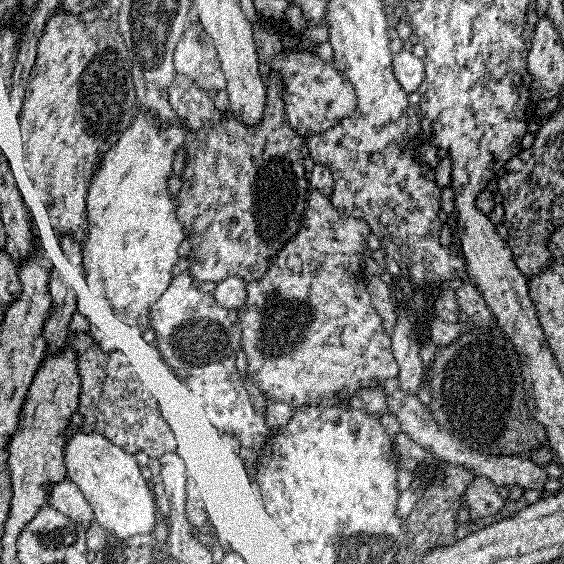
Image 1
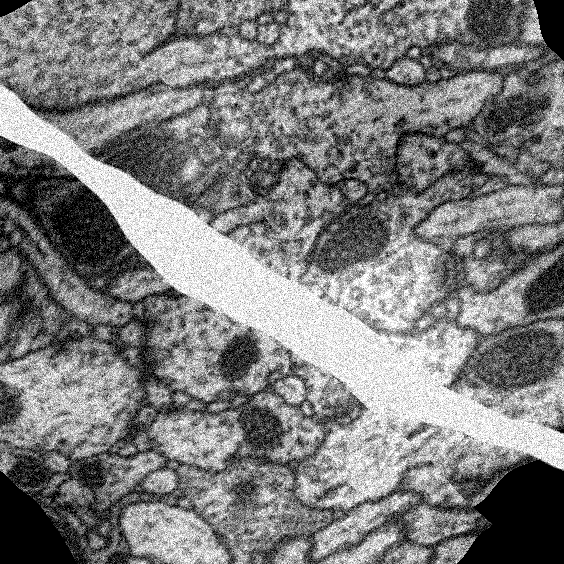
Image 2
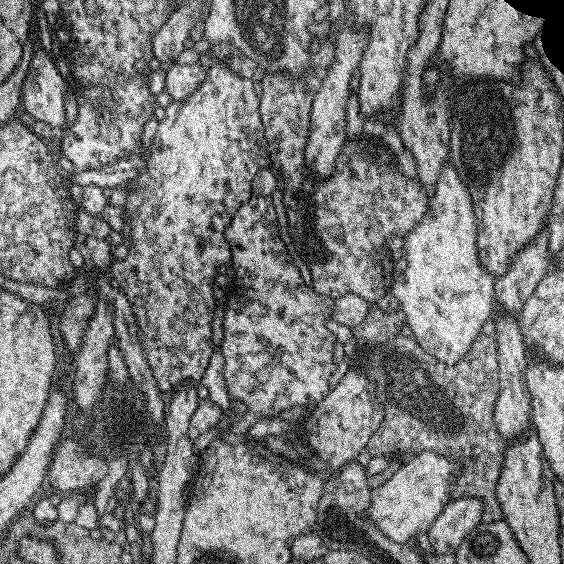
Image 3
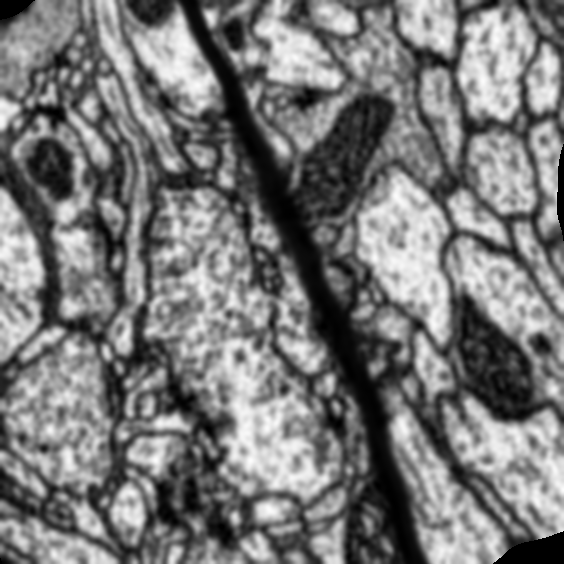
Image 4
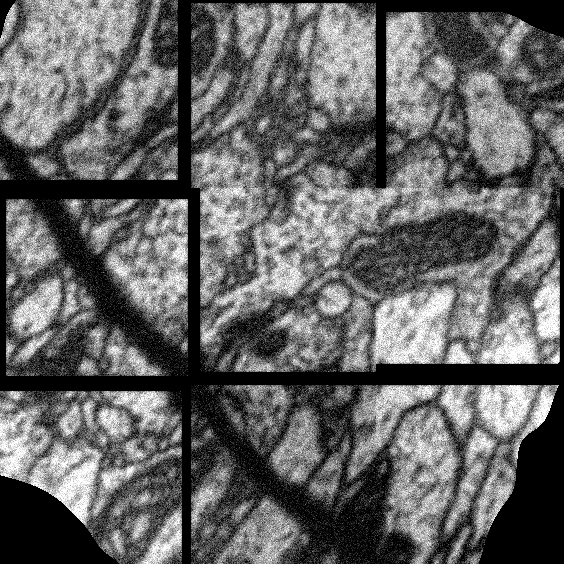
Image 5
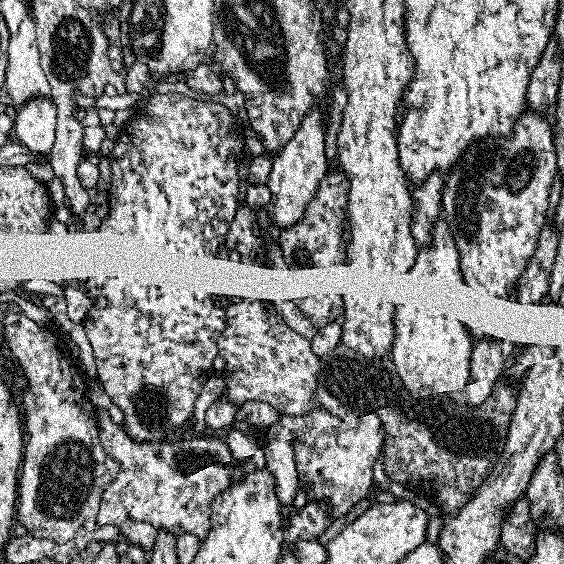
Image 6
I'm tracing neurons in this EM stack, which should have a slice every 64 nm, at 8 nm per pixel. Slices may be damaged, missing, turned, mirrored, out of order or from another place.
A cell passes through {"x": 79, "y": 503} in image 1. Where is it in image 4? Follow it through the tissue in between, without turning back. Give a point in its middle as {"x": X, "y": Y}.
{"x": 324, "y": 11}

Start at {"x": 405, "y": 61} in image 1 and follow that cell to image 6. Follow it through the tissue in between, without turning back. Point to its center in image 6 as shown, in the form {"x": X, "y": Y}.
{"x": 204, "y": 82}

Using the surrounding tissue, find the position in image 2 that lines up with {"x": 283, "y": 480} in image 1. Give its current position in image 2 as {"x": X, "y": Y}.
{"x": 101, "y": 430}

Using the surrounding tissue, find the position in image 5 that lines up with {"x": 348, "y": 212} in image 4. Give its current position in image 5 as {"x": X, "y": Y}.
{"x": 380, "y": 296}

